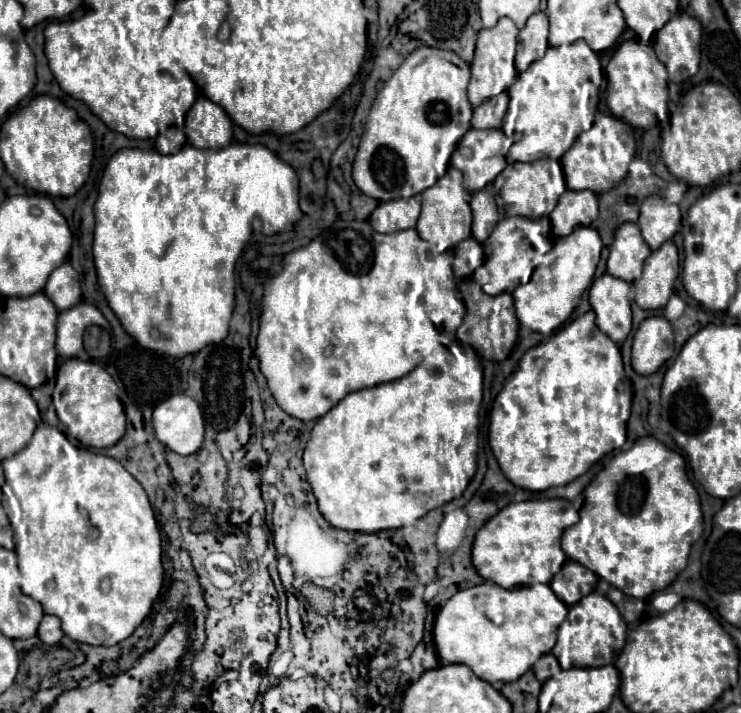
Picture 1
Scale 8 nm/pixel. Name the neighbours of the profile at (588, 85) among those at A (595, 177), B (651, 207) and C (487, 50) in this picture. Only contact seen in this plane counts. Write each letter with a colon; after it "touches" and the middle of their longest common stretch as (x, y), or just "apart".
A: touches (580, 133)
B: apart
C: touches (513, 82)

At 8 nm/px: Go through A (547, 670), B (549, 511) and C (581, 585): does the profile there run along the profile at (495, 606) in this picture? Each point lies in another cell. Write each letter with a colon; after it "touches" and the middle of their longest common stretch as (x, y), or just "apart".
A: touches (540, 657)
B: touches (496, 584)
C: touches (558, 597)

